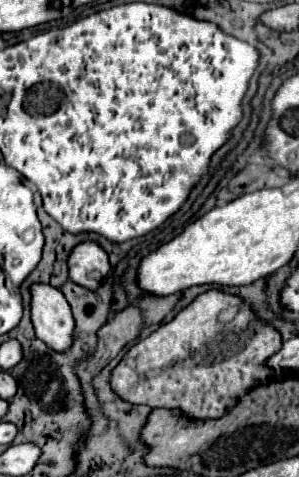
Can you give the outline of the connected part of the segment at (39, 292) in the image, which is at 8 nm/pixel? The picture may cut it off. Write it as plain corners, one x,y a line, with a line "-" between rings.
35,284
31,294
31,320
37,338
55,352
67,352
73,342
75,318
63,292
49,284

